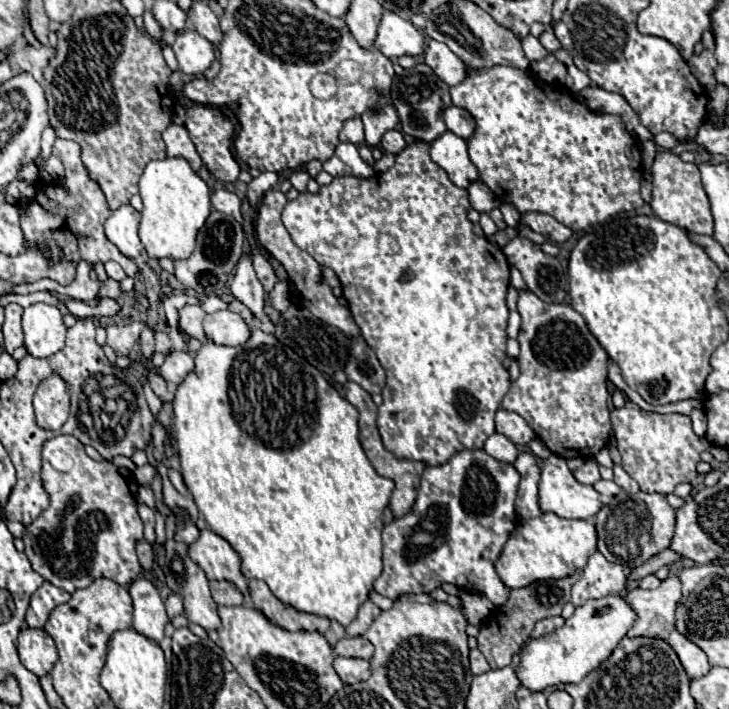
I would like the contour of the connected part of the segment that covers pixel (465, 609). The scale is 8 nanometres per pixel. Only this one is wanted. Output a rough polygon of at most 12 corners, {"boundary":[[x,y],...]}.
{"boundary":[[462,591],[462,613],[478,627],[494,611],[482,593]]}

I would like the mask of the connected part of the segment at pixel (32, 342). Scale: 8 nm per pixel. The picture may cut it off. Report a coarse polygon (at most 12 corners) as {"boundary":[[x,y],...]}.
{"boundary":[[34,303],[22,315],[24,347],[50,357],[64,345],[56,305]]}

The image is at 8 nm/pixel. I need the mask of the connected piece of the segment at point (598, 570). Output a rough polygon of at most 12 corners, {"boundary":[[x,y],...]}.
{"boundary":[[592,553],[572,587],[574,607],[618,595],[632,567]]}

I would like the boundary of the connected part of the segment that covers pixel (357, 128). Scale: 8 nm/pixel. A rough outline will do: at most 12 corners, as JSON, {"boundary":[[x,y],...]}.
{"boundary":[[360,117],[344,123],[340,141],[364,143]]}

